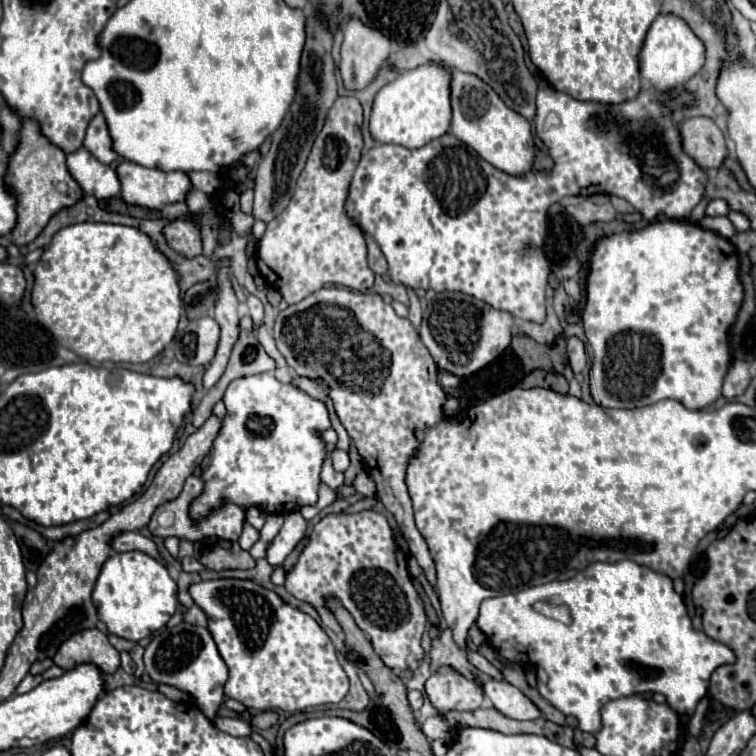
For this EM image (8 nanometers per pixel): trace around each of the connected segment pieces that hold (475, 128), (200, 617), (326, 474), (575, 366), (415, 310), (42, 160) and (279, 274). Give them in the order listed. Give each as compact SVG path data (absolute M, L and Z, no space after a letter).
M442 61L438 63L446 67L452 77L450 79L450 103L452 103L450 133L462 139L462 143L470 145L480 157L484 157L488 163L492 163L500 171L506 171L510 175L522 175L530 171L534 153L536 153L530 123L516 111L508 109L498 97L498 93L488 83L478 79L478 75L458 71Z
M194 605L194 607L190 607L190 609L186 609L186 611L182 613L182 621L184 621L184 623L190 623L190 625L200 625L200 627L204 627L208 619L206 619L204 611Z
M326 443L327 457L323 464L320 477L323 483L331 489L336 490L339 486L344 484L344 474L334 470L331 462L331 449L334 449L334 445Z
M576 337L568 339L568 361L574 373L580 373L586 367L586 351L582 341Z
M412 293L410 295L410 305L408 305L408 319L414 323L414 327L418 327L420 325L420 321L422 321L422 309L420 309L420 301L418 301L418 297Z
M26 119L22 123L22 143L18 143L18 151L10 155L10 171L6 171L6 187L10 187L10 191L14 191L14 197L18 199L18 223L10 233L12 243L18 247L32 243L54 213L74 205L82 197L80 185L70 177L66 169L66 153L54 147L40 133L38 123L32 119Z
M338 97L326 115L324 129L314 141L294 197L288 207L268 223L258 243L258 269L266 283L282 293L288 305L302 301L306 295L330 283L362 293L374 285L374 273L366 261L366 239L344 211L352 173L362 151L360 125L360 101L356 97Z

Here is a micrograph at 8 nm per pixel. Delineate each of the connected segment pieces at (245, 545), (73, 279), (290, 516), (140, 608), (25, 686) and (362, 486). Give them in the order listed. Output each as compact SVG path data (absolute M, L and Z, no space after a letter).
M244 523L242 535L240 535L240 539L238 539L238 541L240 541L240 547L248 551L248 549L250 549L250 547L256 543L258 535L260 535L260 533L258 533L258 531L256 531L256 529L254 529L250 523Z
M76 223L62 227L44 249L34 269L32 305L38 323L66 349L72 349L86 361L146 363L156 357L174 337L182 299L178 273L170 261L154 249L148 235L134 227L112 223Z
M290 511L284 515L284 525L272 545L268 547L266 559L270 565L282 565L284 559L294 551L298 541L306 535L306 519L300 515L300 511Z
M140 551L112 553L102 565L92 601L98 609L98 619L106 623L110 633L128 641L140 641L164 627L176 613L176 589L176 581L168 569L154 557Z
M26 675L24 679L22 679L22 683L16 687L16 693L28 693L30 689L34 689L36 685L40 685L44 679L42 679L42 675Z
M366 473L358 475L358 479L356 479L356 483L354 483L356 491L360 491L364 497L372 497L372 495L374 495L374 493L372 493L372 485L374 485L374 481L372 481Z

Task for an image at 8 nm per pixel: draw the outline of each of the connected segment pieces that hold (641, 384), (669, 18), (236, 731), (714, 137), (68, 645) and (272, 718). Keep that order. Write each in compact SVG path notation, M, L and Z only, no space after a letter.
M662 219L662 221L646 225L640 231L612 233L608 237L602 237L596 241L596 245L590 253L590 269L588 269L588 279L586 279L586 307L582 311L586 339L594 351L594 363L592 363L592 371L590 371L590 391L592 391L596 405L612 407L612 409L636 409L636 407L654 405L662 399L674 399L674 401L682 403L686 409L702 409L702 407L712 405L720 397L722 381L732 363L730 345L728 345L728 329L736 321L738 311L742 307L744 287L738 277L736 247L728 239L720 237L716 231L696 227L696 225L698 223L690 223L690 221Z
M658 15L650 25L646 39L642 43L642 51L638 55L640 75L650 81L650 85L658 91L670 91L676 85L686 83L694 77L704 65L704 43L690 31L684 19L676 15Z
M214 717L212 719L214 725L224 731L224 733L230 733L230 735L236 735L236 737L246 737L252 733L252 727L242 721L242 719L234 719L234 717Z
M690 117L682 123L684 151L704 169L720 167L728 155L726 139L710 117Z
M84 629L60 645L54 663L64 671L70 671L82 663L92 663L102 673L114 673L120 667L120 653L110 645L102 631Z
M276 711L258 713L258 715L254 715L254 719L252 719L252 725L254 725L256 729L268 729L268 727L272 727L274 723L278 723L278 713L276 713Z

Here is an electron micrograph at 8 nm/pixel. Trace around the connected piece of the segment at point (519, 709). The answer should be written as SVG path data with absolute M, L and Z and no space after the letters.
M488 679L482 683L482 689L492 705L510 719L538 719L542 715L538 707L526 695L522 695L520 689L506 681Z

